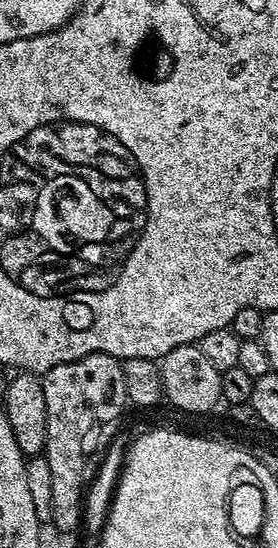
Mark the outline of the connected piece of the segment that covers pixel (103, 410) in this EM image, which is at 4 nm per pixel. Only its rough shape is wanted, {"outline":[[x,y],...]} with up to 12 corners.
{"outline":[[106,354],[41,378],[54,526],[76,531],[127,407]]}

